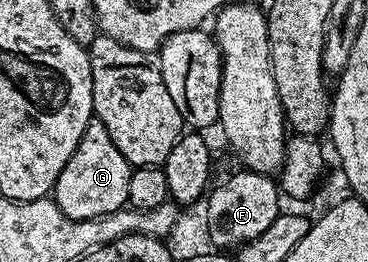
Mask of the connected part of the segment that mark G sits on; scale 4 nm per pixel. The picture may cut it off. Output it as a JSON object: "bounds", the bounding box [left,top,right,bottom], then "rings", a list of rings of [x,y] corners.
{"bounds":[52,117,131,220],"rings":[[[91,117],[84,128],[84,136],[80,136],[80,144],[76,144],[76,152],[64,164],[64,172],[56,180],[52,197],[64,216],[76,220],[88,220],[96,216],[104,216],[108,212],[123,209],[128,203],[128,180],[131,165],[124,156],[120,156],[120,148],[112,144],[112,136],[108,136],[108,128],[100,124],[100,120]]]}

